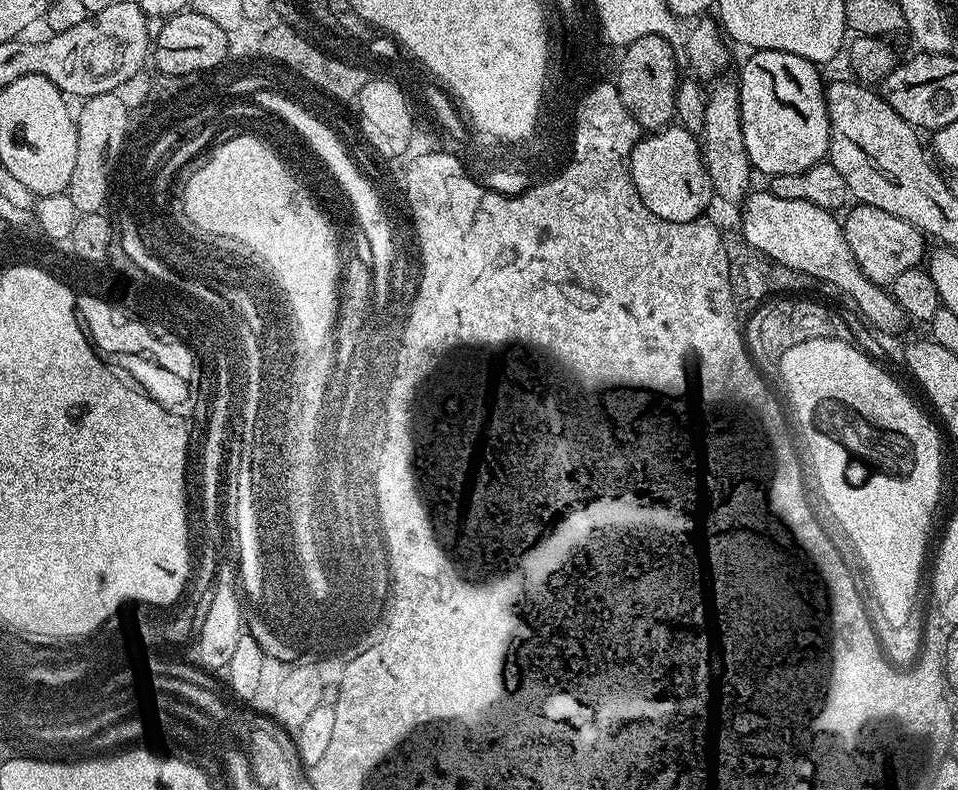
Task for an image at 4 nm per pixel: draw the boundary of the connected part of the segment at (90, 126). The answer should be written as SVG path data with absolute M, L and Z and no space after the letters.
M116 92L98 94L85 99L75 113L76 133L78 134L78 162L74 162L74 174L68 183L68 197L74 202L77 213L99 212L105 207L105 180L108 167L119 147L124 130L124 110L128 107L125 98Z

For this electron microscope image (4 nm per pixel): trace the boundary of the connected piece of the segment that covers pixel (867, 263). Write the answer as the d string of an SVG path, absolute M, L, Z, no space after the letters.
M857 202L853 203L844 214L842 223L846 242L850 242L850 250L854 250L854 258L858 262L862 274L866 274L866 278L870 278L875 284L891 285L892 280L898 278L898 274L911 268L921 267L925 263L924 242L926 242L926 236L910 222L888 214L876 206Z

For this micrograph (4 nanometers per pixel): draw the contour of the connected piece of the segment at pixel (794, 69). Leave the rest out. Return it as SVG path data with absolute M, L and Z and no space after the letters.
M769 48L753 51L752 56L740 68L740 117L742 118L742 138L746 142L746 154L757 173L765 172L765 177L782 174L798 174L810 166L821 163L829 155L831 126L827 114L825 81L820 81L821 69L806 58L789 52L779 52Z

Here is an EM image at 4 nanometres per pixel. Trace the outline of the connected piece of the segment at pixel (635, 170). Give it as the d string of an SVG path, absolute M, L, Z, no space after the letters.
M679 126L649 131L647 134L641 135L640 141L632 147L628 165L632 171L632 181L636 192L642 198L642 202L651 212L658 214L658 218L666 218L666 222L699 220L707 213L704 211L707 210L708 203L714 200L710 174L708 167L704 165L704 153L697 133L688 132Z

